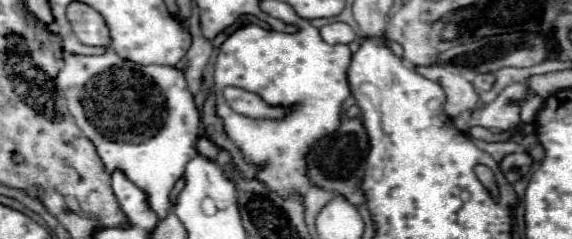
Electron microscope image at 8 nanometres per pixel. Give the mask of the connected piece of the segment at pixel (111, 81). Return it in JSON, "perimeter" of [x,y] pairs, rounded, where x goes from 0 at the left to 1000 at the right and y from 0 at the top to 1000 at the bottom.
{"perimeter":[[[185,213],[182,230],[168,238],[119,230],[98,322],[98,356],[112,381],[119,456],[129,481],[136,531],[168,607],[182,699],[192,724],[203,707],[217,715],[231,766],[259,808],[259,841],[273,900],[287,908],[297,874],[297,799],[304,766],[318,741],[325,682],[346,640],[339,598],[346,582],[350,490],[322,305],[290,272],[238,272],[210,247],[203,213]]]}

